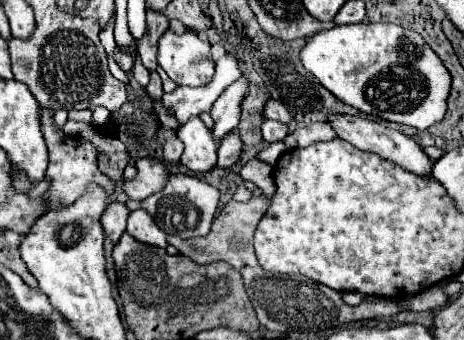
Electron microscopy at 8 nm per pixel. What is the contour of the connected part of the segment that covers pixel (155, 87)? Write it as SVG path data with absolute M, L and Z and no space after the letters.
M150 72L150 84L144 88L144 96L150 100L150 102L156 102L160 100L162 96L162 82L160 82L160 76L158 72Z

